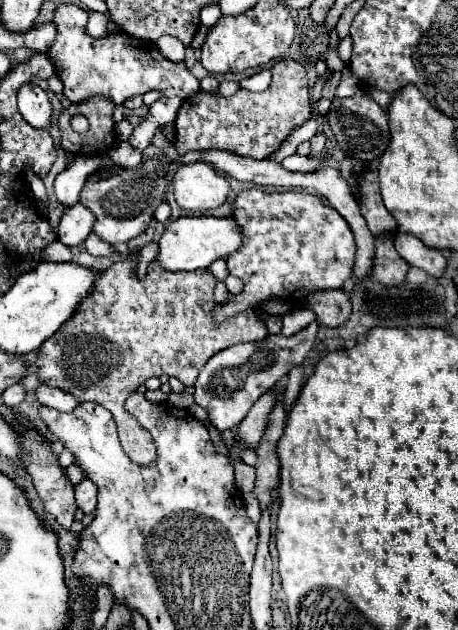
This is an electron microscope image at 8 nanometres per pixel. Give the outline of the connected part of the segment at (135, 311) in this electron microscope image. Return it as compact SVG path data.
M134 252L130 258L112 264L108 270L100 274L100 278L94 284L94 294L90 294L88 300L80 304L74 318L70 318L54 334L54 338L42 344L38 354L38 376L44 384L62 388L64 392L76 396L80 402L90 400L108 408L118 422L118 434L124 452L134 462L148 464L154 460L154 442L150 440L152 436L148 434L148 430L140 428L140 424L124 410L124 400L148 378L162 376L162 374L174 376L186 388L190 388L194 386L200 368L208 362L212 354L240 342L264 340L268 336L268 330L254 310L240 312L232 316L228 322L222 322L220 326L212 322L212 312L216 306L212 292L218 280L210 270L168 272L158 262L150 262L146 278L138 278L136 266L138 266L138 254Z

